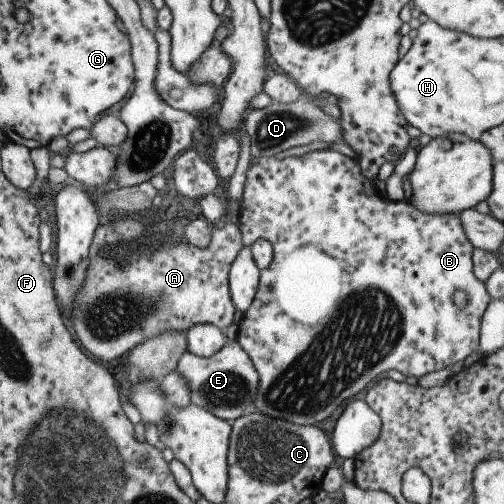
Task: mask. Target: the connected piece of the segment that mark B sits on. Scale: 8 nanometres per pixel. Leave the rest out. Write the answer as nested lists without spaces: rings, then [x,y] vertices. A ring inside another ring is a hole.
[[[322,149],[307,152],[303,156],[290,156],[284,159],[278,159],[276,156],[258,156],[258,158],[251,156],[238,225],[242,238],[247,243],[268,240],[272,244],[274,258],[268,268],[260,270],[260,282],[256,296],[238,324],[237,341],[246,351],[258,372],[258,392],[254,398],[254,406],[264,416],[290,421],[297,425],[320,424],[322,420],[332,416],[334,410],[338,410],[340,406],[346,406],[348,400],[360,394],[366,386],[370,386],[370,382],[374,382],[376,376],[382,376],[384,372],[399,370],[407,376],[412,375],[419,379],[428,373],[458,364],[466,360],[472,352],[477,351],[480,344],[481,320],[492,298],[486,290],[485,283],[478,280],[474,274],[472,258],[474,247],[466,238],[460,214],[440,214],[440,216],[424,214],[416,210],[414,206],[410,206],[405,200],[388,200],[387,196],[378,194],[375,182],[362,174],[357,159],[352,155],[346,156],[333,149]],[[456,292],[466,294],[464,308],[456,306],[454,302]]]

